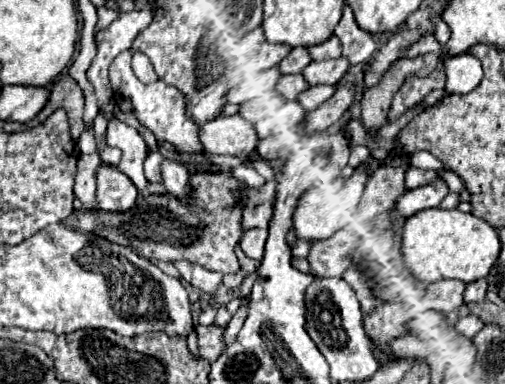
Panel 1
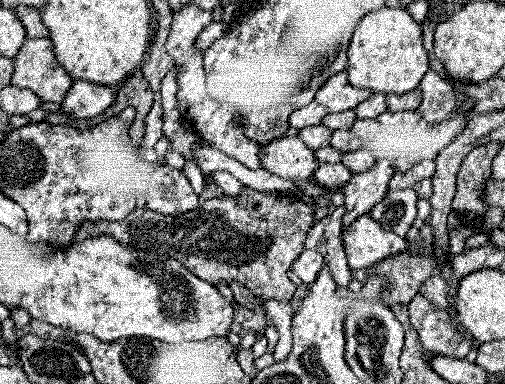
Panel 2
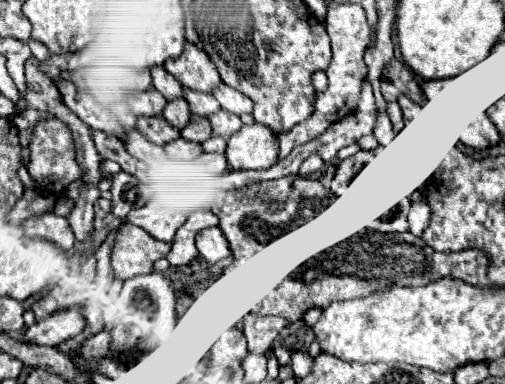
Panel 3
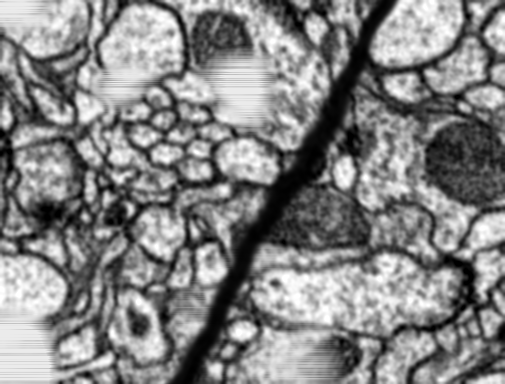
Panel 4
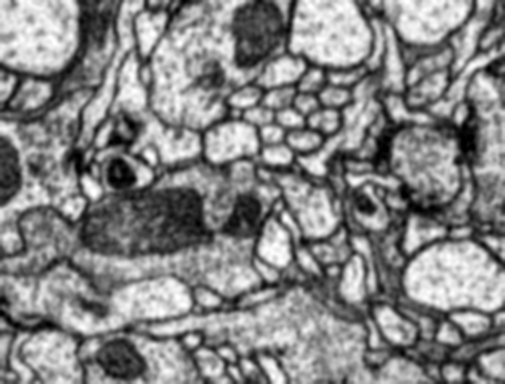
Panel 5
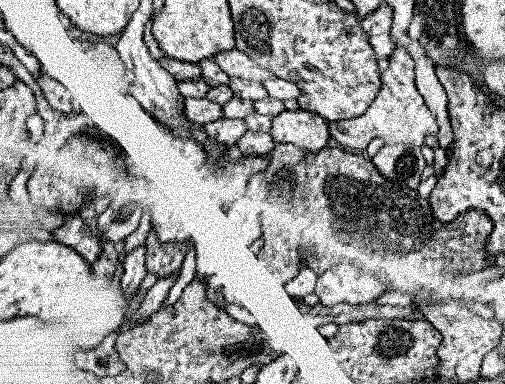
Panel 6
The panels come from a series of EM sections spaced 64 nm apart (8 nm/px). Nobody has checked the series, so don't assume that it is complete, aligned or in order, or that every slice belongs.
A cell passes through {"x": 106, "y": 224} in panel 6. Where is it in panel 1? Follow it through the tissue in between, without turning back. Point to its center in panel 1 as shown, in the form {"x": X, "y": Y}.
{"x": 326, "y": 156}

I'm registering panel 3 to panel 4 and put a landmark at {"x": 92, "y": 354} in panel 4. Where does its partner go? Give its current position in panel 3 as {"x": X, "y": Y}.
{"x": 85, "y": 325}

